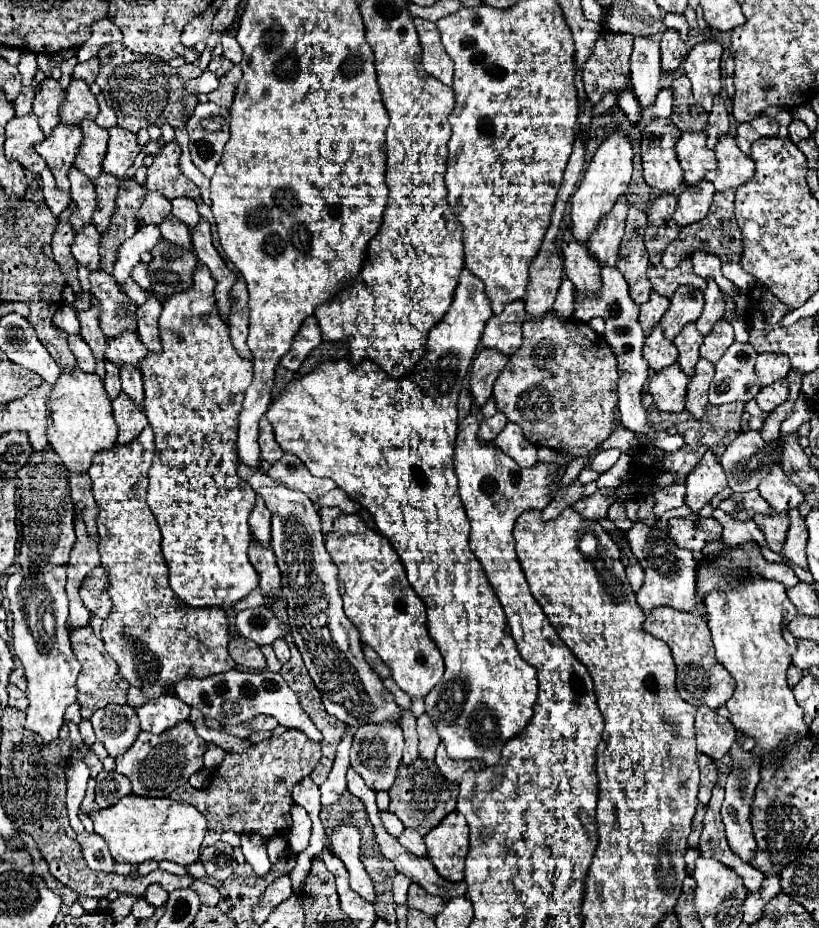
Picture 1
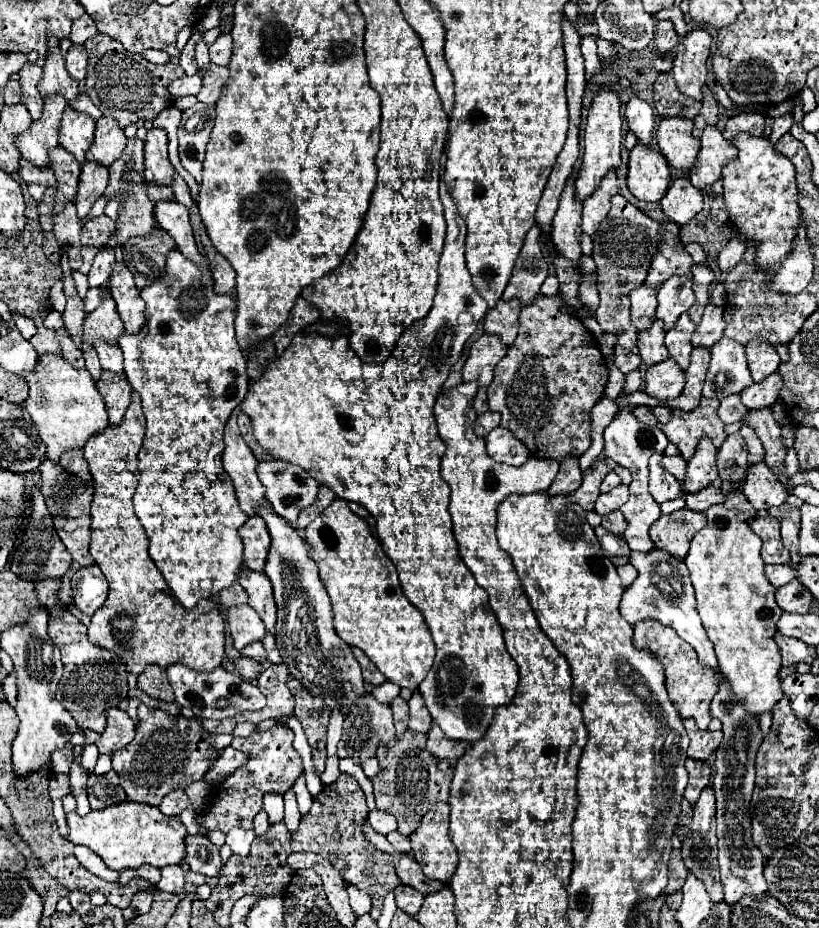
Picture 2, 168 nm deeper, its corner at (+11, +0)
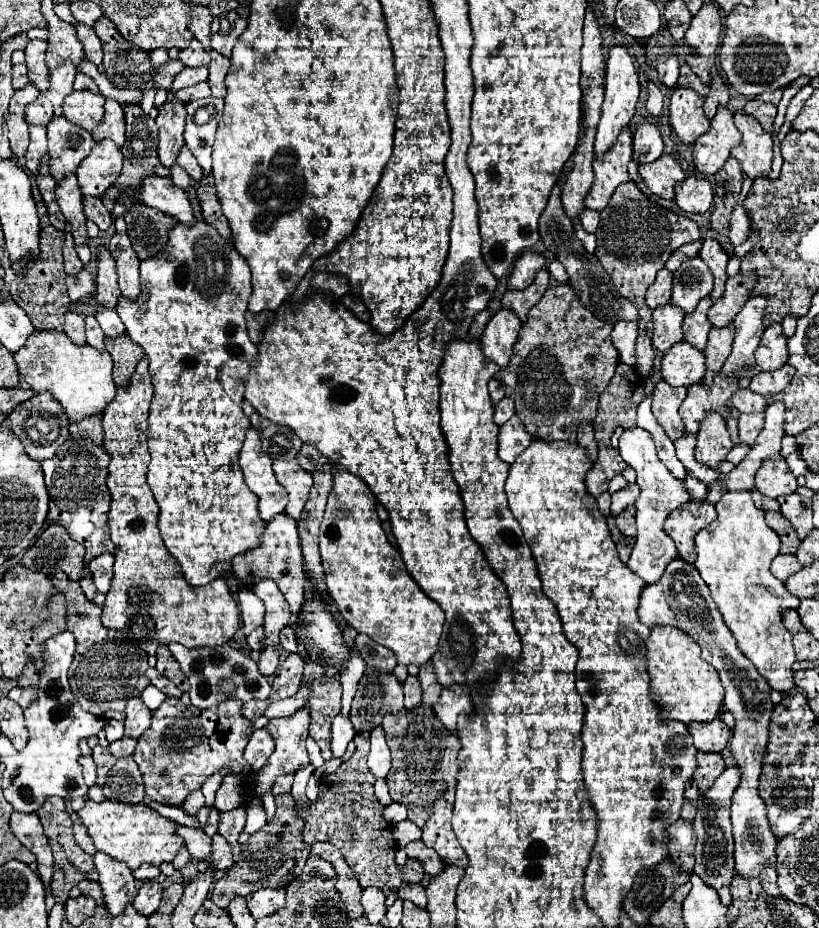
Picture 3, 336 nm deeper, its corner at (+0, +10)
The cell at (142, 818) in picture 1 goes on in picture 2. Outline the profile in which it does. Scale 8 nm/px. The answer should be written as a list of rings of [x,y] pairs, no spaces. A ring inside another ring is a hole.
[[[124,801],[116,807],[90,811],[86,817],[80,817],[76,811],[72,811],[66,815],[66,819],[66,839],[74,845],[86,845],[94,853],[98,853],[102,861],[114,871],[124,871],[128,867],[136,869],[142,863],[150,863],[154,867],[178,865],[186,857],[186,827],[182,825],[180,817],[168,817],[158,807],[148,807],[146,803]]]

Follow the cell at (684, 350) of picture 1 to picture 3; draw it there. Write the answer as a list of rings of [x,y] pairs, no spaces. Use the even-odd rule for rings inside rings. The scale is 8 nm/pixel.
[[[705,297],[699,301],[697,309],[693,313],[687,313],[685,319],[683,319],[683,335],[685,335],[685,341],[689,341],[693,347],[697,349],[705,349],[707,345],[707,335],[709,335],[709,329],[711,329],[711,323],[707,319],[707,311],[711,307],[711,299]]]

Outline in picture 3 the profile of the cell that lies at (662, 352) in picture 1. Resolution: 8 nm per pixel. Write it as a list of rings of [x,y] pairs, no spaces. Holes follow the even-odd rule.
[[[663,305],[657,311],[653,311],[653,345],[661,351],[667,353],[675,343],[683,341],[681,333],[681,323],[683,323],[685,313],[677,305]]]

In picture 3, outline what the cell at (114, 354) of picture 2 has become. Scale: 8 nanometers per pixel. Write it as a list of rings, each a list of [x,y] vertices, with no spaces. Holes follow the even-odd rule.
[[[97,307],[95,319],[99,321],[99,325],[101,325],[101,329],[105,331],[107,337],[119,337],[119,335],[125,333],[125,325],[123,325],[123,321],[119,319],[119,315],[117,315],[115,309]]]

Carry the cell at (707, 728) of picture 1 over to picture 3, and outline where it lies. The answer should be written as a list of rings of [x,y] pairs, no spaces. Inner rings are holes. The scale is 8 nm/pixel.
[[[715,717],[709,723],[691,723],[687,729],[693,737],[695,749],[705,753],[723,751],[731,737],[731,729],[721,721],[721,717]]]

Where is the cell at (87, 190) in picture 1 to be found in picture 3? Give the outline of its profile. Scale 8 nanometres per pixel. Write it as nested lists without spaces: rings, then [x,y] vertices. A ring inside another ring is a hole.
[[[63,115],[55,117],[47,125],[47,141],[49,141],[49,171],[55,181],[61,181],[65,175],[75,173],[79,163],[89,155],[95,145],[91,133],[87,129],[73,125]]]

